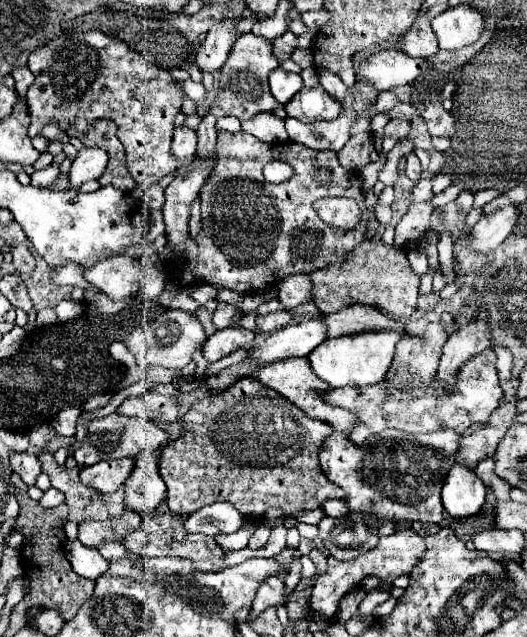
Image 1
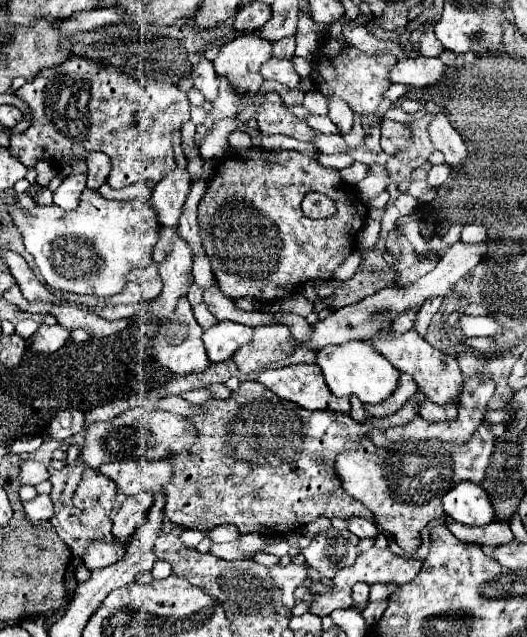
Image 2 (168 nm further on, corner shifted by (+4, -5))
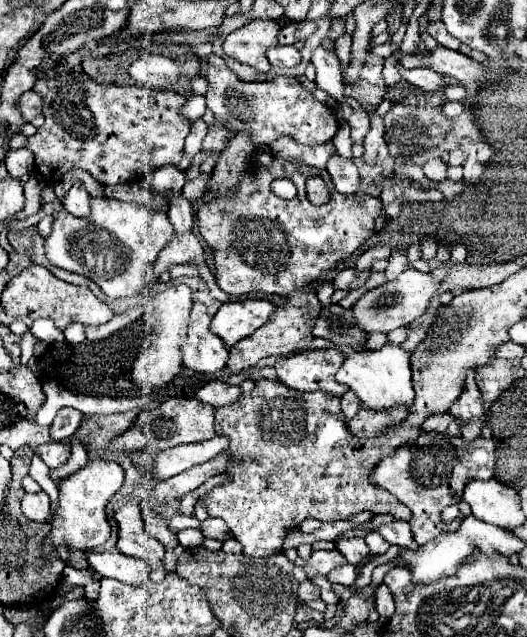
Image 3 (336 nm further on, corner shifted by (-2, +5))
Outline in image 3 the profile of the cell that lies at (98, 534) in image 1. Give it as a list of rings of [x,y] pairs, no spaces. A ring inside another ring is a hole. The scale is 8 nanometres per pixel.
[[[118,550],[110,552],[90,552],[88,554],[90,568],[94,568],[100,576],[120,580],[124,584],[142,584],[150,578],[150,568],[140,558],[124,556]]]

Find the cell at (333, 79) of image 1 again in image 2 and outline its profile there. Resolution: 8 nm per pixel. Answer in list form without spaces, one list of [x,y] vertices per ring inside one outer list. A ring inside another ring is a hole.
[[[330,98],[330,112],[328,112],[330,120],[338,126],[340,134],[348,134],[352,130],[354,124],[354,112],[350,110],[350,106],[346,106],[346,102],[342,102],[340,98]]]

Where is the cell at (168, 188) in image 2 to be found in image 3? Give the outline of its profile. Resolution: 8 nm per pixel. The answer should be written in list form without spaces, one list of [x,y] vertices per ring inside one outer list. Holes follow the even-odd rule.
[[[174,194],[170,198],[170,210],[168,210],[168,218],[174,224],[174,230],[178,234],[184,234],[192,228],[194,224],[194,210],[192,204],[182,196],[182,194]]]

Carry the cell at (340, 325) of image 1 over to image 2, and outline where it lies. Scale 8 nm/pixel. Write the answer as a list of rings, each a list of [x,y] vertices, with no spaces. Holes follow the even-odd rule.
[[[382,330],[382,334],[374,334],[374,338],[370,338],[370,344],[380,352],[386,354],[386,358],[398,366],[398,370],[404,370],[406,374],[410,374],[418,386],[420,392],[440,404],[440,406],[448,406],[448,404],[460,404],[460,394],[464,388],[464,376],[462,370],[458,366],[458,358],[452,354],[444,354],[436,348],[432,348],[420,334],[416,334],[414,330],[408,330],[406,334],[388,334],[388,330]]]

